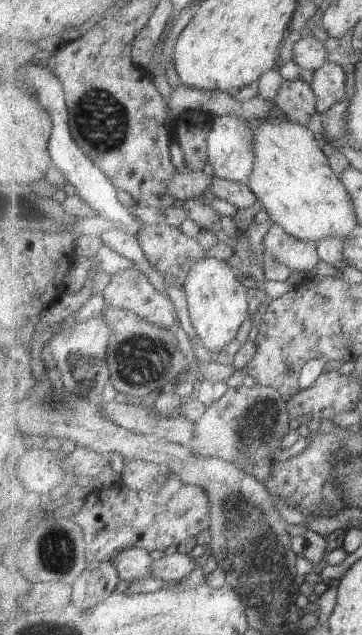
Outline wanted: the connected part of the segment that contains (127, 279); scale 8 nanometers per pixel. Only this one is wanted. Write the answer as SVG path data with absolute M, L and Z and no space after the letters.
M128 268L110 276L110 282L102 290L105 306L124 309L140 315L144 320L157 324L166 330L176 332L176 306L170 297L163 292L157 292L150 280L138 269Z

